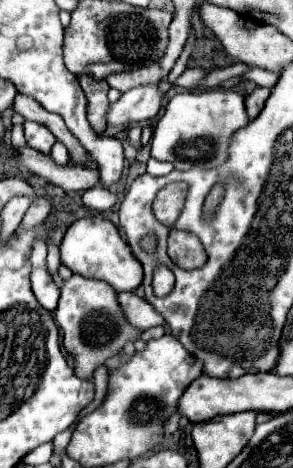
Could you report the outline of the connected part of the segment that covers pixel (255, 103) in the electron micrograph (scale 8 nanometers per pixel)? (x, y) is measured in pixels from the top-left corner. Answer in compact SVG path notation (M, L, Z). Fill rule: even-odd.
M256 88L248 98L246 98L246 110L250 120L254 120L260 114L260 108L264 108L264 102L270 96L270 88Z

